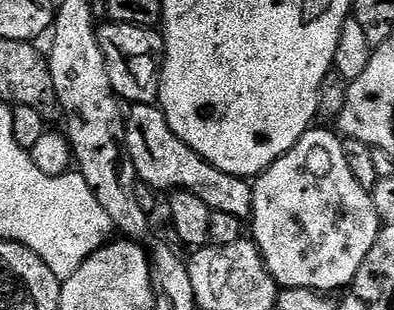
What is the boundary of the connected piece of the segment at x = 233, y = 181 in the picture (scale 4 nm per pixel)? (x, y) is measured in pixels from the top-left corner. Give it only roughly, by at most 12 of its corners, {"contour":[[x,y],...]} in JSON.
{"contour":[[159,104],[132,105],[136,176],[251,218],[249,178],[226,175],[174,135]]}

